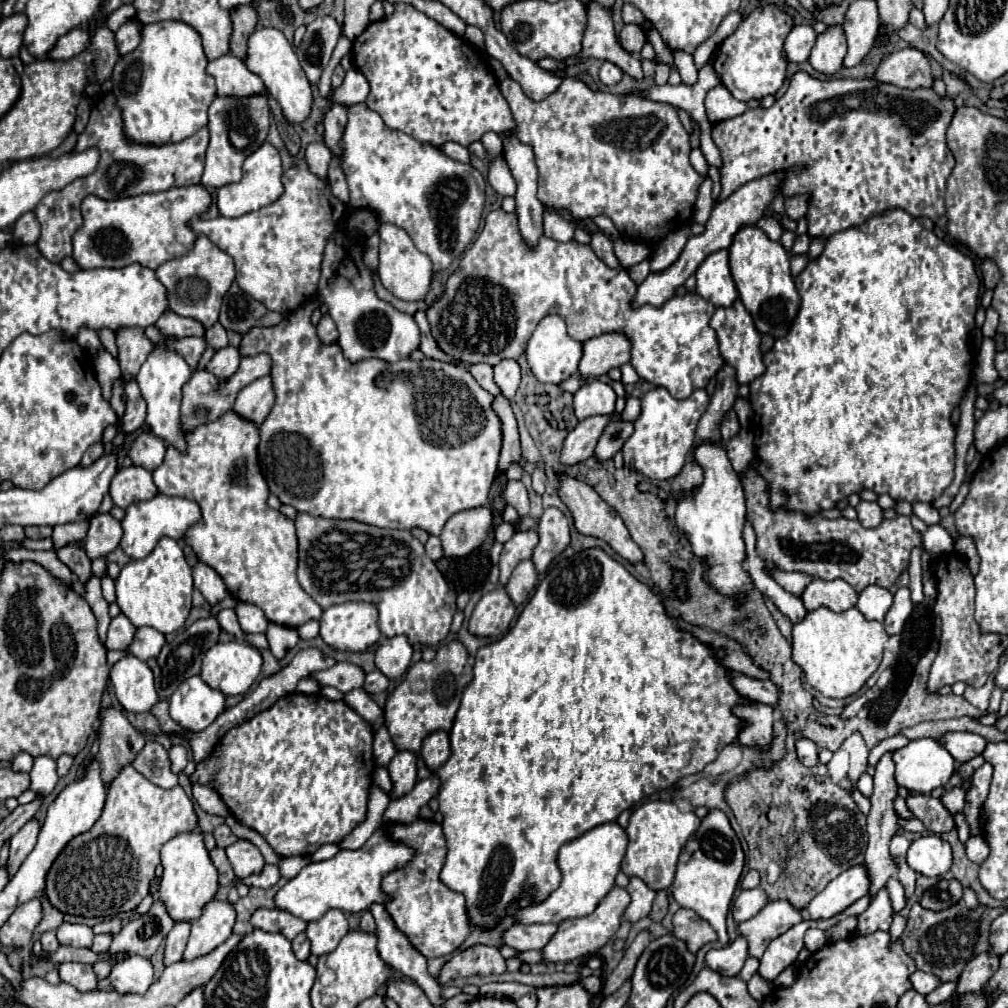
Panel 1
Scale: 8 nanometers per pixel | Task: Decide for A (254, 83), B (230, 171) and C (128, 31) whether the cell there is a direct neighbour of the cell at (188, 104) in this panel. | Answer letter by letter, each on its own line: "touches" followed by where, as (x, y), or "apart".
A: touches (213, 78)
B: touches (208, 109)
C: touches (137, 44)

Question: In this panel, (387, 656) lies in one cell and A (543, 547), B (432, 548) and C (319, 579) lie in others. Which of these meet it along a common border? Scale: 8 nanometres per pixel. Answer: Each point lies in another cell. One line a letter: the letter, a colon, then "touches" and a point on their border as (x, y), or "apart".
A: apart
B: apart
C: touches (400, 634)

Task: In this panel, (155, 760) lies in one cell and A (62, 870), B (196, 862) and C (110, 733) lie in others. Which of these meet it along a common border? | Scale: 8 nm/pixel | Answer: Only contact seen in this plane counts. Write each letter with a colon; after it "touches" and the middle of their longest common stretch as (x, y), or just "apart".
A: touches (151, 781)
B: apart
C: touches (137, 752)

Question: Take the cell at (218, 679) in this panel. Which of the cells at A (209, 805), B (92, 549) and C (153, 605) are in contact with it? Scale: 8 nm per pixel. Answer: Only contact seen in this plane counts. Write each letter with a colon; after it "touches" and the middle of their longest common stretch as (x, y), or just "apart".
A: apart
B: apart
C: apart

